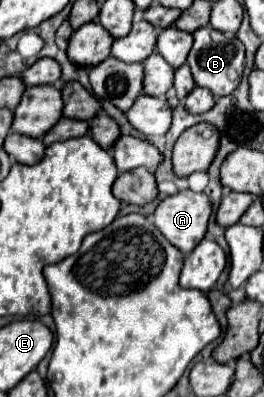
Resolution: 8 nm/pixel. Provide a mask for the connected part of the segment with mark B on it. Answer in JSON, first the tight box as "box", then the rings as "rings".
{"box":[188,24,244,98],"rings":[[[210,24],[194,30],[192,36],[194,36],[194,44],[188,54],[188,66],[192,70],[196,86],[208,88],[216,98],[228,96],[240,84],[240,78],[244,72],[244,46],[242,46],[242,42],[232,34],[224,34],[220,30],[214,30]]]}

